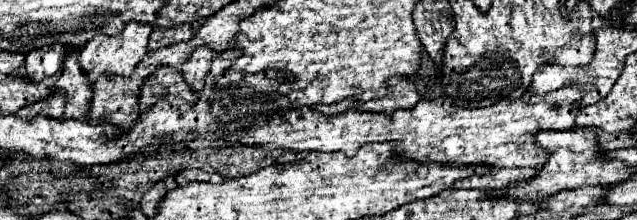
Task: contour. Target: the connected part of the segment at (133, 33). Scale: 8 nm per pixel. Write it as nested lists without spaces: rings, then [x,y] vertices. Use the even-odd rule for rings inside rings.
[[[130,21],[130,23],[126,23],[124,31],[118,33],[118,35],[96,35],[94,39],[90,39],[80,51],[80,67],[88,73],[90,83],[94,83],[94,79],[98,75],[124,75],[124,77],[130,77],[132,69],[138,65],[138,61],[148,51],[150,33],[152,33],[152,25]]]

